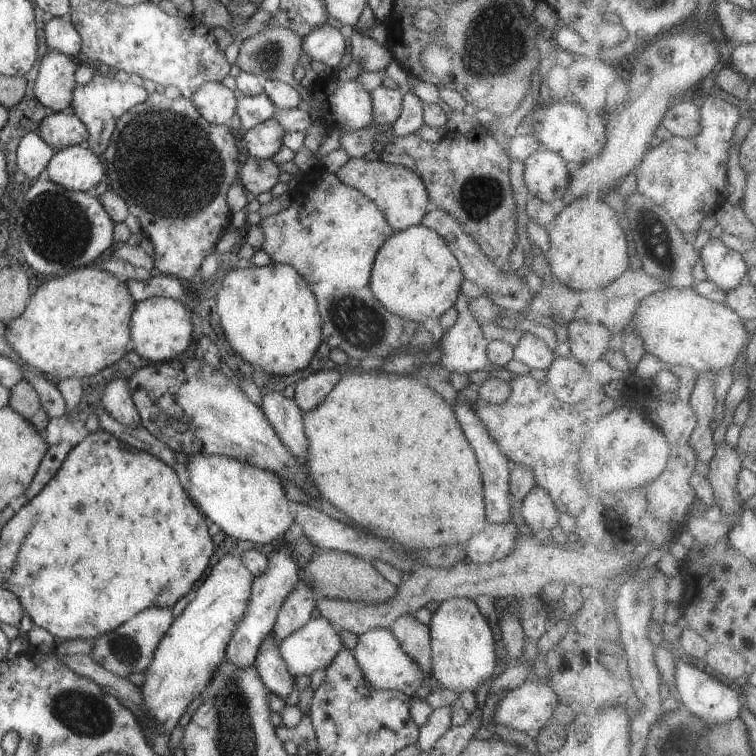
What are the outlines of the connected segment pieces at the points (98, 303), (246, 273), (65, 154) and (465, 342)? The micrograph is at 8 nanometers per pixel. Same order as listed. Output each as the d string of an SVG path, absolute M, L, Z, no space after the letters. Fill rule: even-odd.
M80 267L63 277L52 277L31 294L24 312L7 327L7 339L20 358L49 379L81 379L103 368L109 370L129 352L130 321L137 304L126 283L117 276L97 267Z
M272 264L251 266L228 272L222 280L222 288L212 292L217 300L221 330L230 346L238 356L250 362L256 368L262 368L266 374L284 376L308 368L310 360L323 340L321 337L321 316L318 303L306 281L290 265Z
M82 144L64 147L54 154L43 177L69 191L93 193L105 174L102 158Z
M462 294L457 298L455 308L458 311L458 317L455 324L444 332L442 338L438 342L439 356L437 362L446 368L446 370L449 370L450 373L456 372L469 375L471 372L476 372L476 370L484 370L489 374L489 376L496 376L506 382L514 380L516 374L504 369L504 367L497 367L496 370L492 372L493 366L487 355L487 346L489 341L482 333L481 324L469 311L470 299L471 298L465 297Z

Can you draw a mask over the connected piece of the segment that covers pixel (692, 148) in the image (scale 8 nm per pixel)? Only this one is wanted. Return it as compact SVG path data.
M715 93L710 94L702 109L702 134L691 139L674 136L664 141L660 146L650 150L650 154L645 156L643 163L635 172L639 176L638 190L665 206L685 233L700 233L704 220L708 216L713 216L717 208L724 205L730 198L730 148L732 148L742 117L740 110L734 104L722 97L717 97Z

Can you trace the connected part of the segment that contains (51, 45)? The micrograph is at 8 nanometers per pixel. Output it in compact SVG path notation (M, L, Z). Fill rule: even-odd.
M69 15L51 17L46 21L44 30L49 51L58 51L69 57L76 57L81 51L81 36Z

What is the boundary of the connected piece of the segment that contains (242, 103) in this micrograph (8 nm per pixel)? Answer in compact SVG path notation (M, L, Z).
M262 92L260 95L244 95L237 102L236 114L241 120L242 132L254 128L266 119L274 118L278 108Z

